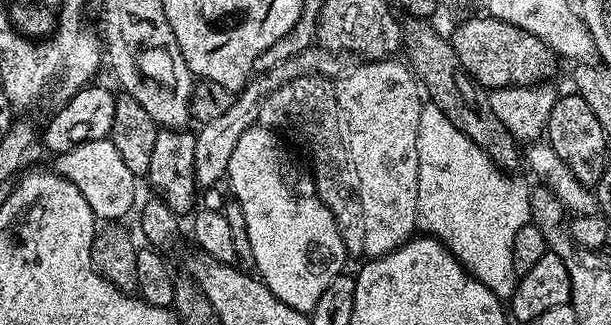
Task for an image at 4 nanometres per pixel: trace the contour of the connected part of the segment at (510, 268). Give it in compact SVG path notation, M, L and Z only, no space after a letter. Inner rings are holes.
M428 101L420 108L418 121L418 205L416 221L419 230L425 236L437 239L451 251L453 257L465 269L501 301L511 300L516 288L517 273L514 269L514 233L522 229L532 219L532 197L530 187L524 183L515 183L513 176L501 171L499 165L490 161L490 157L478 145L462 133L438 109L436 104Z

